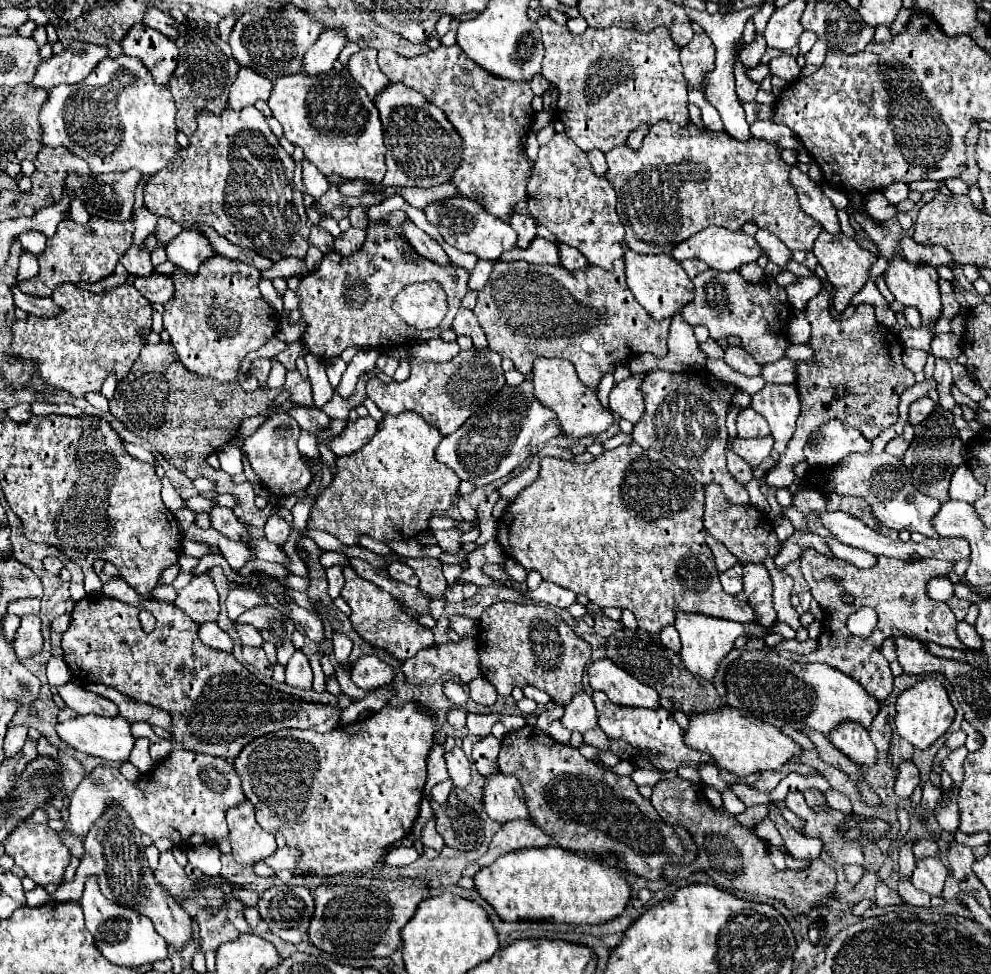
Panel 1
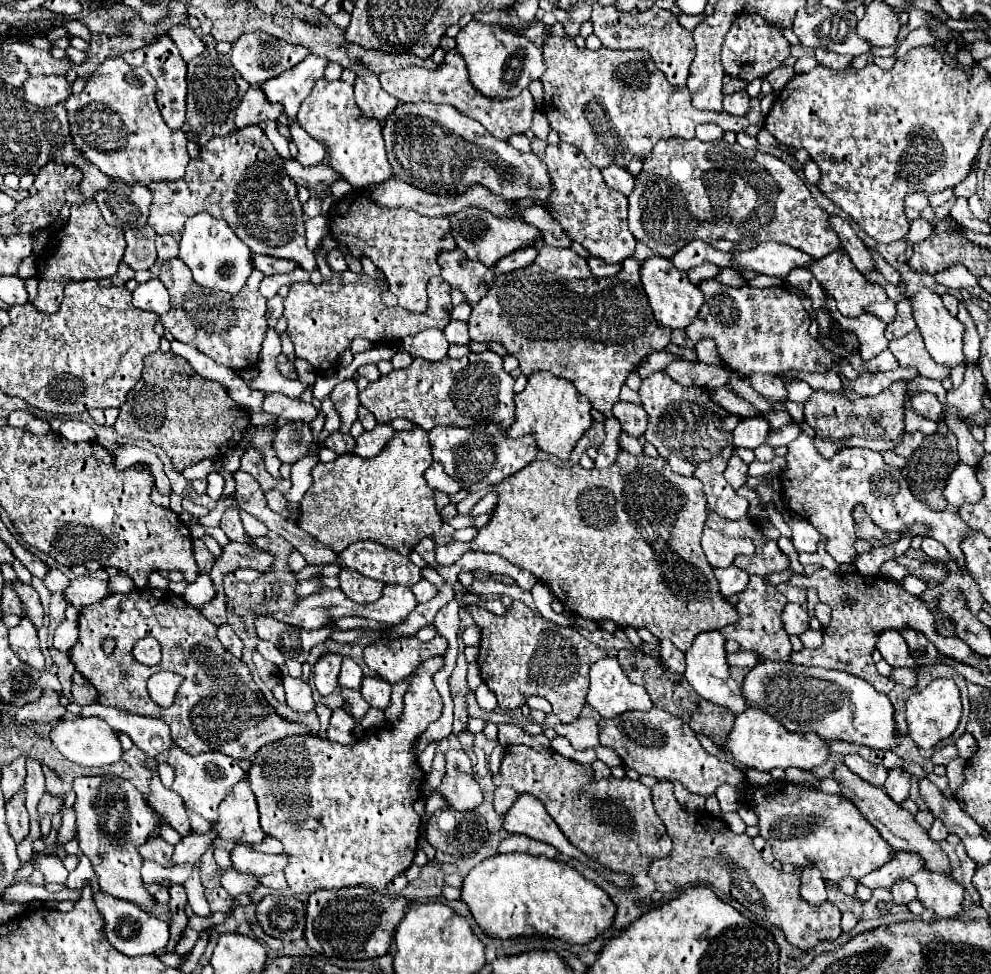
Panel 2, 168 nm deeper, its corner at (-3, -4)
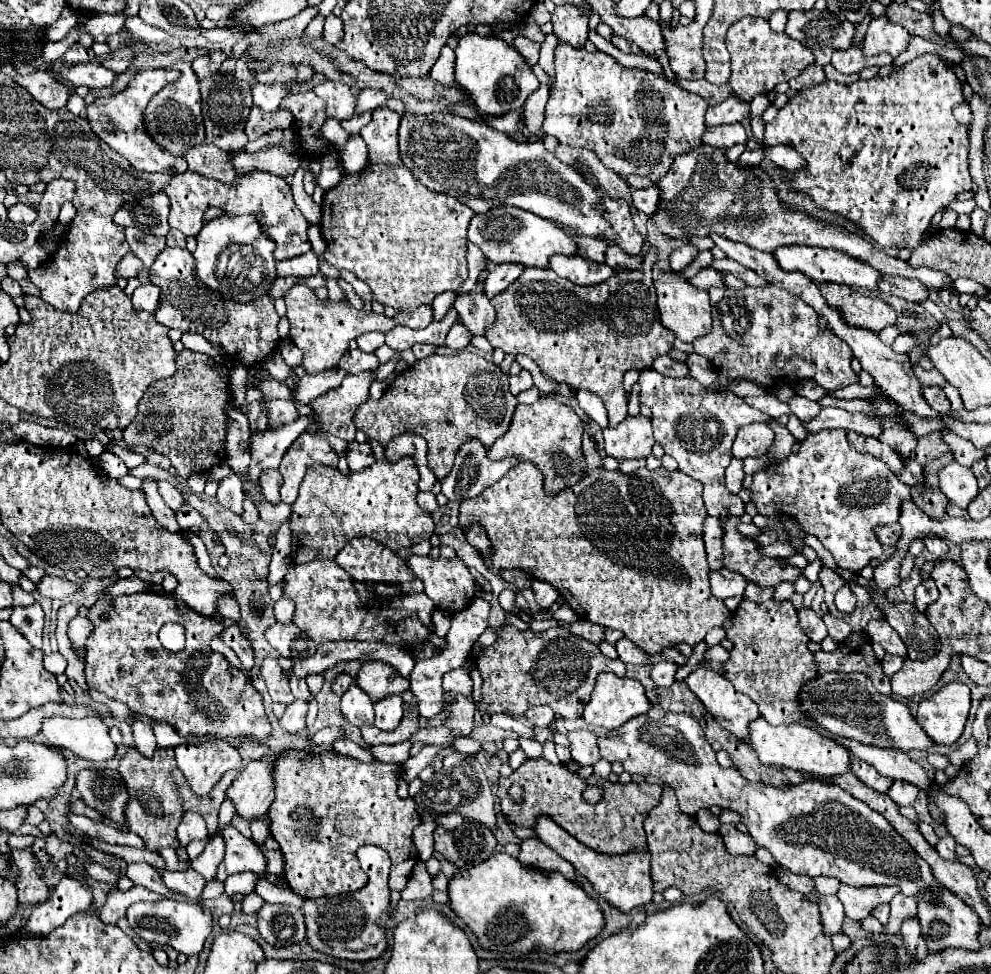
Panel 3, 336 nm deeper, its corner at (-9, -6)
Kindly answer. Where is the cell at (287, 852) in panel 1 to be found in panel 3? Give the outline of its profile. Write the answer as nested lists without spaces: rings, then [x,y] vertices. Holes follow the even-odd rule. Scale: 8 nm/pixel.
[[[233,825],[219,829],[219,833],[225,841],[225,857],[223,857],[223,861],[219,865],[219,873],[217,873],[219,881],[225,881],[225,877],[229,877],[233,873],[241,873],[241,869],[257,869],[257,873],[261,873],[261,877],[265,875],[267,861],[251,839],[243,837]]]

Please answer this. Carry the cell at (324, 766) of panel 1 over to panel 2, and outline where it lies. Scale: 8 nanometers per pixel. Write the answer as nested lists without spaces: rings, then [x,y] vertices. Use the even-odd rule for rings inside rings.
[[[443,657],[421,663],[405,695],[403,715],[395,723],[365,731],[351,745],[333,743],[317,735],[293,735],[267,743],[255,753],[247,781],[259,805],[261,829],[265,835],[279,839],[289,855],[285,877],[291,893],[309,895],[317,889],[339,889],[361,883],[385,889],[395,875],[409,869],[417,851],[421,825],[413,803],[423,797],[421,789],[425,785],[425,773],[417,763],[415,745],[427,727],[441,717],[443,701],[433,685],[433,675],[441,667]]]

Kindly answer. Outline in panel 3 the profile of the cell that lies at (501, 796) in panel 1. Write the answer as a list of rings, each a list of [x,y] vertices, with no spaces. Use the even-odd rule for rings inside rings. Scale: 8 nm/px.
[[[539,817],[537,825],[533,829],[537,831],[537,837],[543,843],[547,843],[551,849],[555,849],[563,859],[567,859],[577,869],[577,873],[581,873],[609,905],[617,907],[623,913],[629,913],[637,907],[651,903],[655,891],[651,885],[651,875],[649,875],[651,855],[649,855],[647,847],[637,849],[637,851],[629,851],[623,855],[605,855],[605,853],[593,851],[593,849],[585,847],[583,843],[579,843],[575,837],[571,837],[565,829],[561,829],[549,817]]]

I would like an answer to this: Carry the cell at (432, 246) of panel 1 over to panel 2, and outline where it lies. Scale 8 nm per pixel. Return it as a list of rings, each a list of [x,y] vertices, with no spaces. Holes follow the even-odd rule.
[[[459,249],[439,251],[439,267],[441,277],[451,283],[453,289],[459,289],[467,295],[467,303],[477,303],[483,295],[487,295],[493,283],[493,269],[485,267],[483,263],[475,263],[463,255]]]

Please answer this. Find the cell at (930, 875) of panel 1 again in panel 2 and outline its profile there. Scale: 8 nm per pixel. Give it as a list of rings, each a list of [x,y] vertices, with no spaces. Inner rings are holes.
[[[923,869],[909,881],[915,883],[917,899],[935,913],[935,919],[955,917],[961,913],[963,887],[951,875]]]

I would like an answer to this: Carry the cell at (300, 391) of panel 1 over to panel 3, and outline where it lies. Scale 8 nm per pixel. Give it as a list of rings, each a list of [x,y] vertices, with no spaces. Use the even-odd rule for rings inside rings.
[[[273,399],[273,401],[265,401],[263,409],[267,411],[267,419],[269,419],[269,427],[275,429],[279,425],[287,425],[293,423],[299,413],[295,409],[295,405],[291,401],[283,401],[283,399]]]

